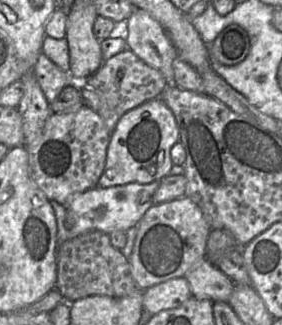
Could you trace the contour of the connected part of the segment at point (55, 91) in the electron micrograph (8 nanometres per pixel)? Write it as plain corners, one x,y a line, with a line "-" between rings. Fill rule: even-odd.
43,52
40,53
34,66
34,75
49,104
66,86
76,82
69,72
62,71

